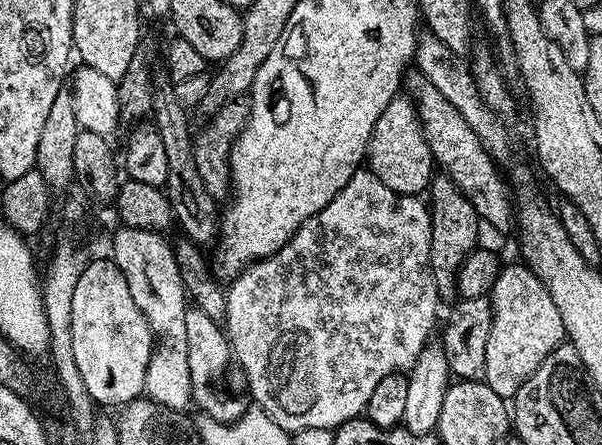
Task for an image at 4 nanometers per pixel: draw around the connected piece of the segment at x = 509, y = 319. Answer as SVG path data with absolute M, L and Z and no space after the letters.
M516 261L500 270L491 294L491 328L485 345L485 373L483 379L503 399L514 400L525 380L564 342L561 313L553 305L553 297L545 289L542 279L522 262Z

